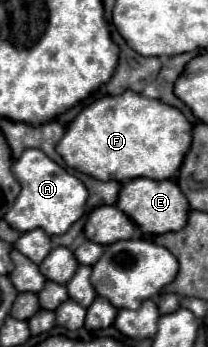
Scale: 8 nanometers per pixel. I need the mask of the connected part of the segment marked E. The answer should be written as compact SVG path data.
M150 178L130 180L122 186L116 206L122 208L122 212L126 212L126 216L130 216L130 220L144 234L166 234L182 230L188 218L188 200L182 196L178 184L172 180L162 180L162 182Z

